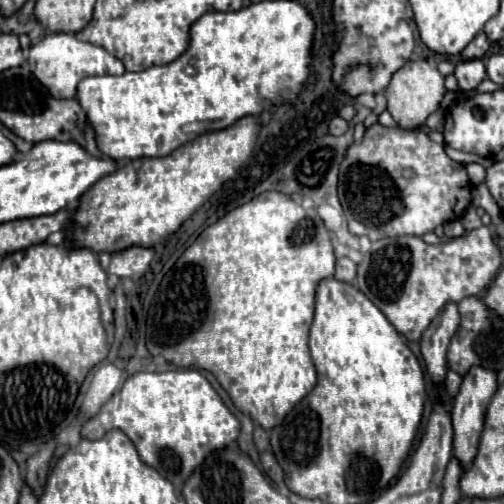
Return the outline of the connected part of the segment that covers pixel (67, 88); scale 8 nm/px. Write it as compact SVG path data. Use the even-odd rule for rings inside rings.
M50 32L40 42L36 42L30 48L28 64L32 74L40 80L42 86L48 88L48 92L54 98L74 98L78 82L86 76L124 74L124 64L118 58L114 58L100 46L78 40L74 34L68 34L68 32Z

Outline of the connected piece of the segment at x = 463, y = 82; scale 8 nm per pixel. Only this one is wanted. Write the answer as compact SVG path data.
M460 60L456 64L454 76L458 80L460 90L464 90L464 92L474 90L486 76L486 64L484 64L484 60Z

